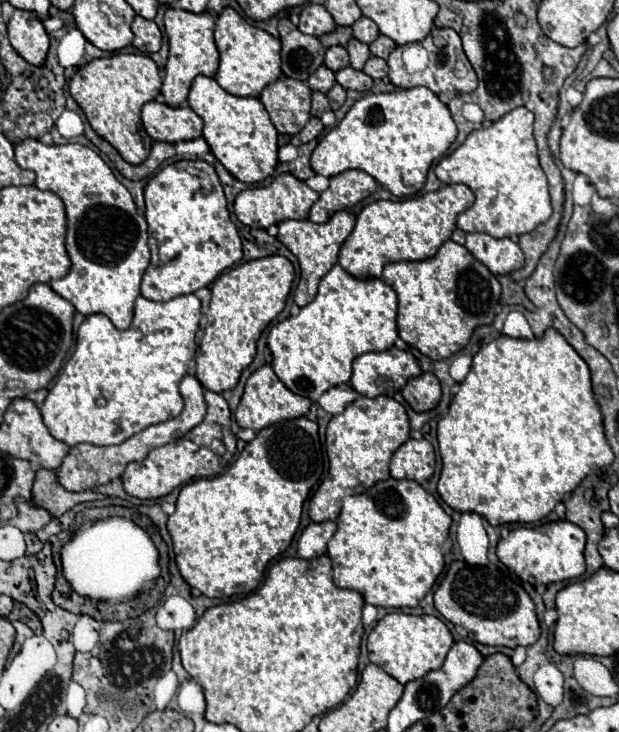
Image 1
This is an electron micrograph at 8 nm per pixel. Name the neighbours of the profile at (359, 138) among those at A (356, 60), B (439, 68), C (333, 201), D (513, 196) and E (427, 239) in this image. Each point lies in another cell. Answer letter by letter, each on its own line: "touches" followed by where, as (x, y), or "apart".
A: apart
B: touches (420, 85)
C: touches (357, 169)
D: touches (442, 155)
E: touches (409, 196)

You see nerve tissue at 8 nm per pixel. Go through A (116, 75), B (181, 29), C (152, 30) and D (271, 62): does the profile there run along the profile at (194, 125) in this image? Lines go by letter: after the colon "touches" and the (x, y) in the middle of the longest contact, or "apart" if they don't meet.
A: touches (141, 118)
B: touches (171, 105)
C: apart
D: apart

